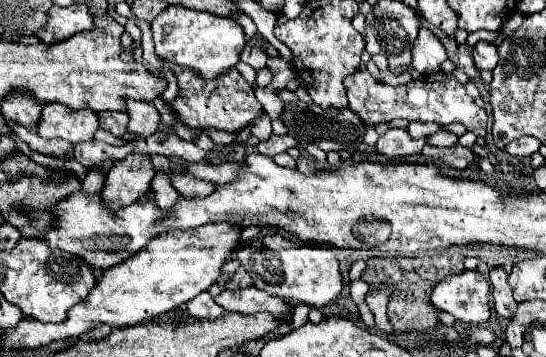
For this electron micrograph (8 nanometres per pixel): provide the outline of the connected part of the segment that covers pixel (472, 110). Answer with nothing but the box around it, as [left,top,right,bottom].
[344,71,486,137]

